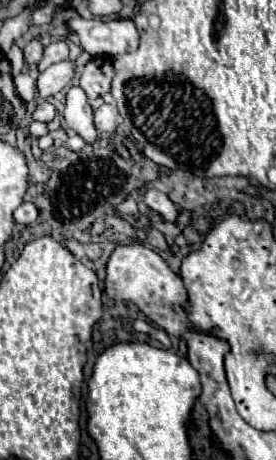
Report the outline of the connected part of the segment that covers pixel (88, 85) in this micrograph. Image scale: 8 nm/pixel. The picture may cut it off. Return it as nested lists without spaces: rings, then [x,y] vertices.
[[[93,57],[79,79],[79,85],[85,89],[89,99],[103,97],[111,89],[113,79],[113,61],[111,57]]]

